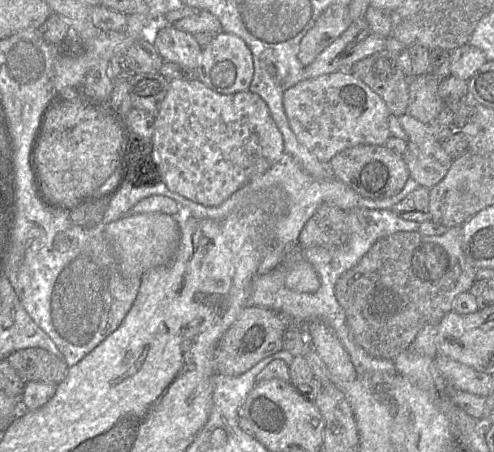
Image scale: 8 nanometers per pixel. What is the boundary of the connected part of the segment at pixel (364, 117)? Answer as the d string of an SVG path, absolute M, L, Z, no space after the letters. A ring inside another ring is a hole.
M338 70L313 79L303 79L285 91L284 110L298 141L323 163L342 150L361 144L384 145L391 137L388 127L390 112L381 97L350 71Z

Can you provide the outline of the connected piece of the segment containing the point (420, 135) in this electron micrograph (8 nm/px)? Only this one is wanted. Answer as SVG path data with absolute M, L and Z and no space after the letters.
M404 114L398 121L408 136L403 159L411 177L421 187L431 189L447 174L453 159L434 138L429 125Z

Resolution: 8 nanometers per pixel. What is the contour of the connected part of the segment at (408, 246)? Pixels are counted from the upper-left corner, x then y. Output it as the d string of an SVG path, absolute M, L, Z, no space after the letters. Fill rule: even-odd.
M462 226L451 227L444 234L438 236L424 236L418 233L418 231L397 232L377 240L360 261L350 270L342 274L335 284L335 297L345 312L346 322L354 342L372 357L393 360L398 354L411 348L411 344L424 326L429 324L438 325L441 319L452 310L454 299L460 293L468 291L475 281L477 268L466 258L462 249L462 240Z

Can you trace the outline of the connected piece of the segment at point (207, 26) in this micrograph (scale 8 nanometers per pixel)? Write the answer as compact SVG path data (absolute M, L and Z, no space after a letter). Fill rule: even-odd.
M181 5L169 11L165 15L168 25L195 34L198 32L209 31L219 34L223 32L223 27L219 20L207 10Z

